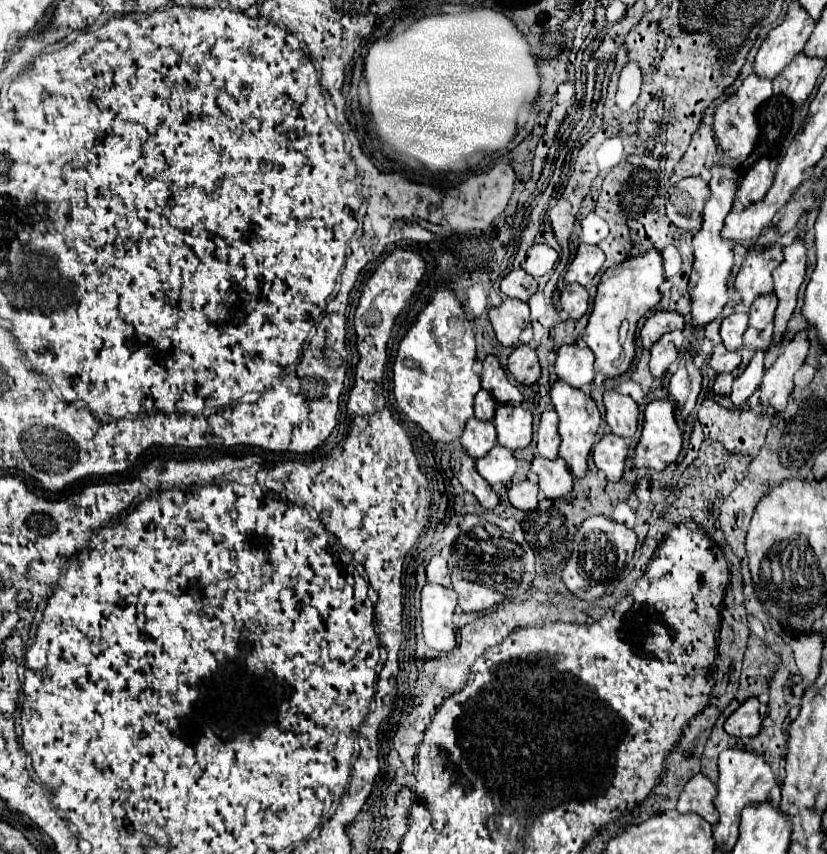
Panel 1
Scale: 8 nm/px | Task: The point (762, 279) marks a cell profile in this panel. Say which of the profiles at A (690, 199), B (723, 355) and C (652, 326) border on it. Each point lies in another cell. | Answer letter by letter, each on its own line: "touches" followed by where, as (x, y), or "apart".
A: apart
B: apart
C: apart

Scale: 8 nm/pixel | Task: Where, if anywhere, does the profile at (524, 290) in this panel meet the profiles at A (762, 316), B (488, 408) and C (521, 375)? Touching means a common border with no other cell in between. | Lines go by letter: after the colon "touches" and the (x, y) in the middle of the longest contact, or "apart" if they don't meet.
A: apart
B: apart
C: apart

